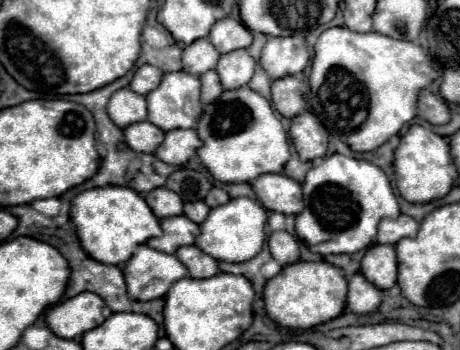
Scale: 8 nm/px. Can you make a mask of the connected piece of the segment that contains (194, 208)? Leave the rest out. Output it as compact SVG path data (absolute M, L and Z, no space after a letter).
M186 202L184 204L184 214L196 224L202 224L206 220L208 212L210 212L210 208L204 202Z

